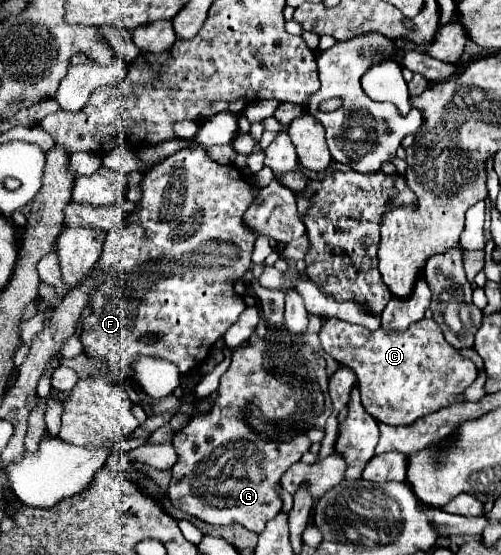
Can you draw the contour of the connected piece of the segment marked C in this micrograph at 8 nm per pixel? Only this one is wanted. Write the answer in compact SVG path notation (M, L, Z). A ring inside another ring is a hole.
M324 319L322 329L318 333L322 349L332 355L338 363L350 367L358 377L358 389L362 393L364 409L376 419L386 425L410 425L412 421L434 413L446 407L456 395L460 395L466 387L470 387L476 379L476 365L468 363L442 335L438 323L434 319L420 319L404 333L394 333L392 329L376 329L370 331L364 325L350 325L348 321Z

